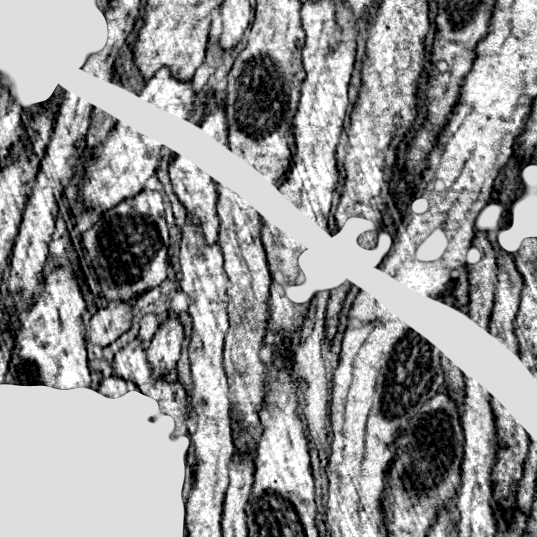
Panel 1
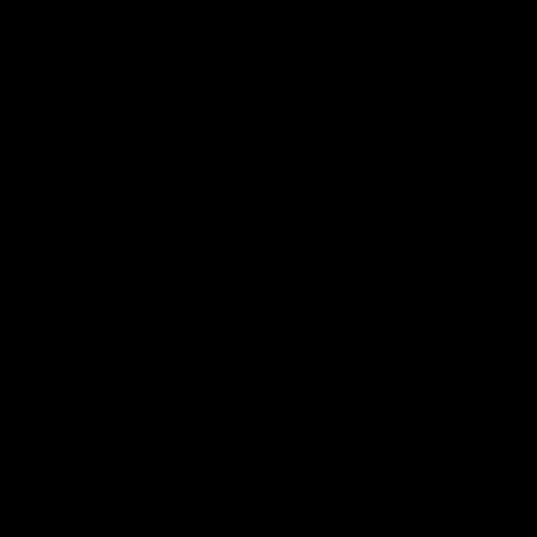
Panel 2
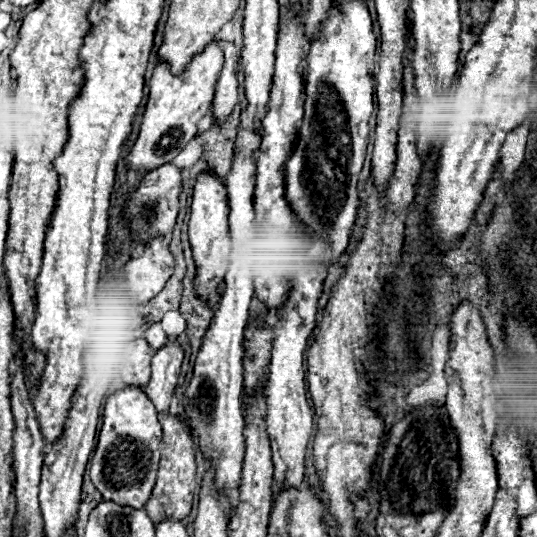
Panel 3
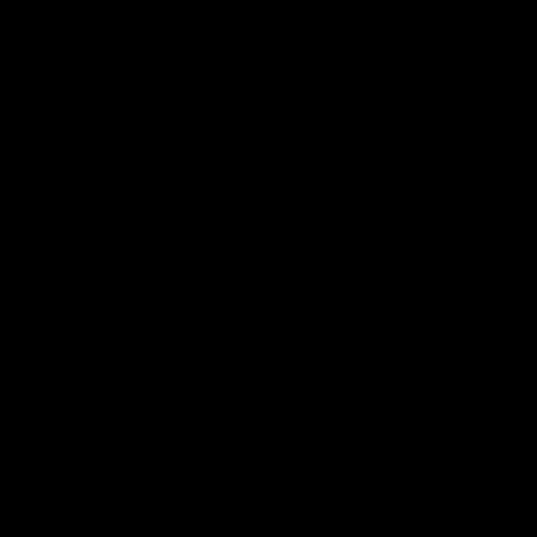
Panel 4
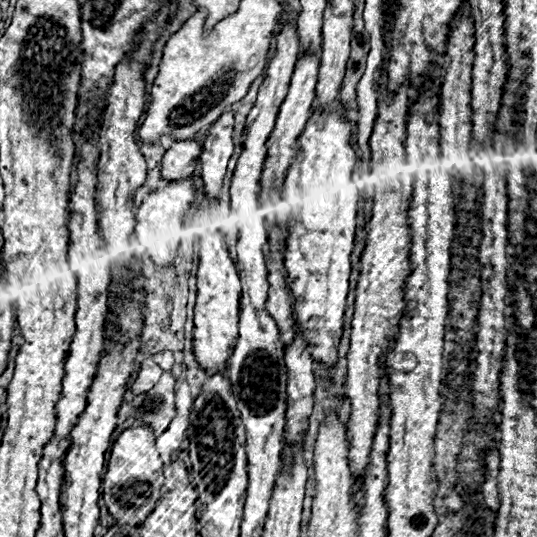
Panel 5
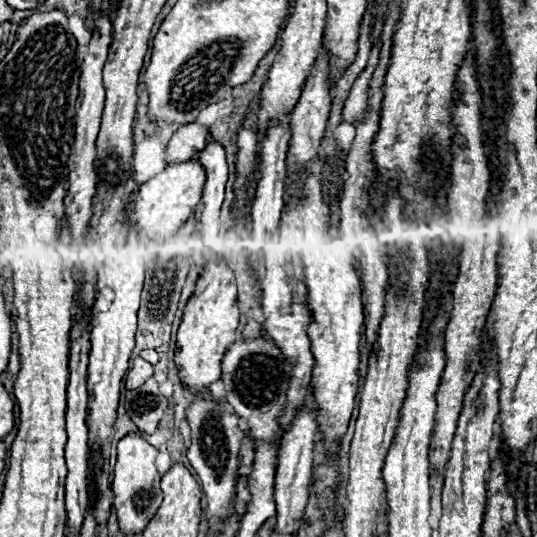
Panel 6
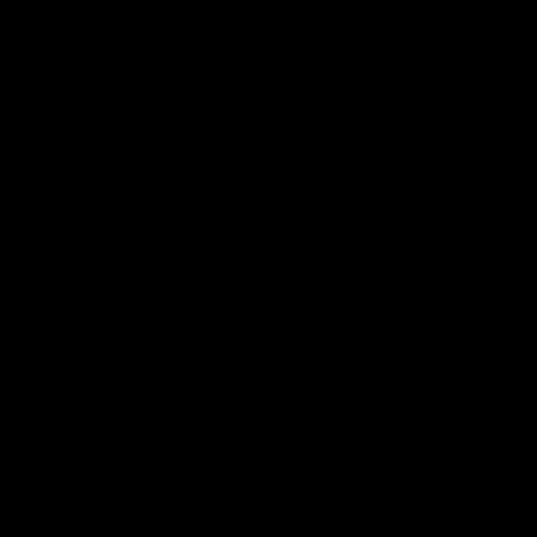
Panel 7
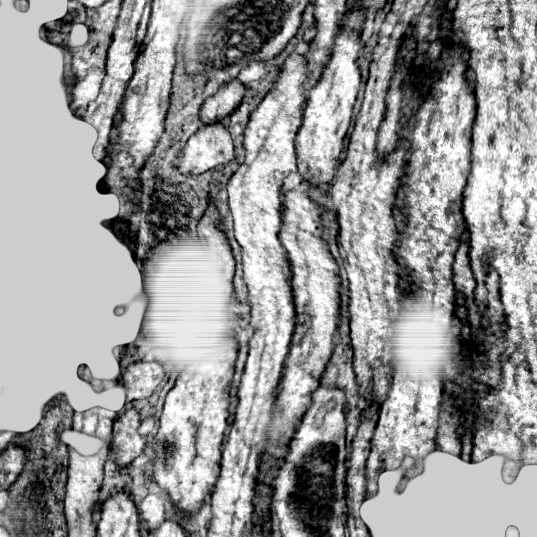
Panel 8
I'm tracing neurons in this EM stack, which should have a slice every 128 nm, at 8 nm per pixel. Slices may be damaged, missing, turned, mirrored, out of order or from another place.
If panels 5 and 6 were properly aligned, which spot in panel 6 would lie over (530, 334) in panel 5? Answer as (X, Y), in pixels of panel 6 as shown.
(530, 338)

